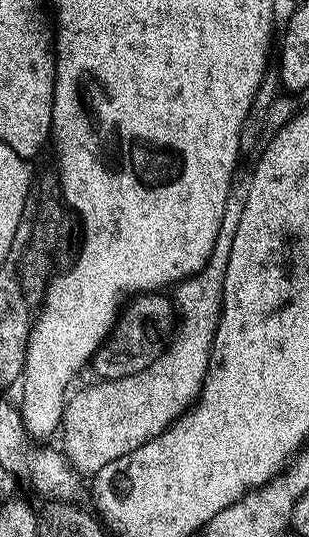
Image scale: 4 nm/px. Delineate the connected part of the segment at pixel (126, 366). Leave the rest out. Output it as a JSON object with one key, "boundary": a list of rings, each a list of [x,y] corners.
{"boundary":[[[140,292],[122,308],[106,342],[91,362],[98,378],[120,379],[148,368],[166,350],[175,327],[175,310],[170,296],[162,292]]]}

